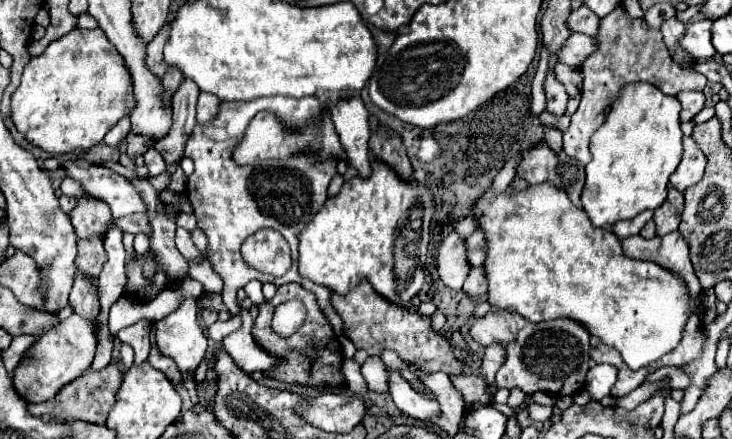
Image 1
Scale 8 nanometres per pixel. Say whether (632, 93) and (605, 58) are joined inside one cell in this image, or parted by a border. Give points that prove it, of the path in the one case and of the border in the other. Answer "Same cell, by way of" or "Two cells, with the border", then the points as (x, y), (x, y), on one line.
Two cells, with the border (610, 108), (611, 104), (615, 102), (615, 98), (619, 95), (621, 88), (624, 88), (631, 82), (650, 82), (665, 94), (677, 97)

